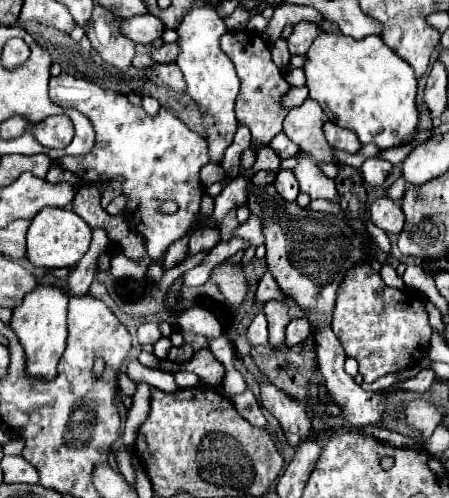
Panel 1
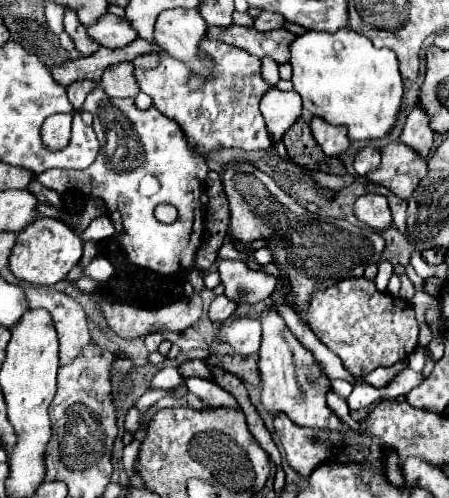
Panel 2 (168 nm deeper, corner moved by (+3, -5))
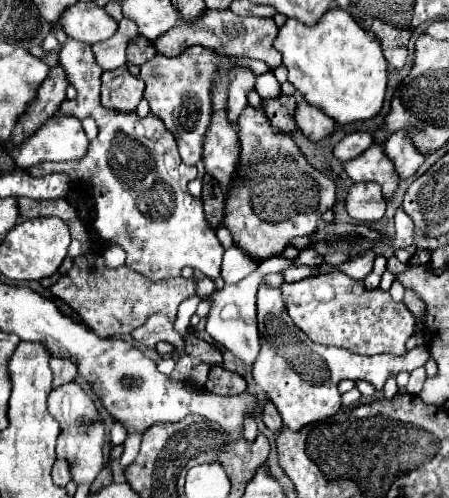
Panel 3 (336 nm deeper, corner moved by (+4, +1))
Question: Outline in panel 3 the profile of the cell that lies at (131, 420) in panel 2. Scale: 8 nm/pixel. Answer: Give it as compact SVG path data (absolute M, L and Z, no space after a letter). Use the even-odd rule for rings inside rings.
M115 423L113 429L111 429L111 433L109 433L109 443L111 443L111 445L119 445L119 443L125 441L125 437L127 437L125 425L123 425L123 423Z

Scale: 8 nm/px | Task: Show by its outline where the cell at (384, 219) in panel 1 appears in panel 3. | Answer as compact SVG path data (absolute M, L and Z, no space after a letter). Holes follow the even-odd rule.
M355 183L349 189L345 207L355 221L363 223L379 221L385 215L385 199L375 183Z

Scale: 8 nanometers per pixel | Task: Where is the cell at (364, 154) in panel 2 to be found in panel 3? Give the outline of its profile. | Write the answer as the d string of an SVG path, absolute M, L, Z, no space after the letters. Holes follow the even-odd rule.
M361 131L361 133L351 133L351 135L347 135L347 137L343 137L337 145L335 145L335 157L339 159L339 161L351 161L351 159L355 159L355 157L359 157L359 153L363 153L365 149L369 149L373 145L373 137L369 135L369 133L365 133L365 131Z

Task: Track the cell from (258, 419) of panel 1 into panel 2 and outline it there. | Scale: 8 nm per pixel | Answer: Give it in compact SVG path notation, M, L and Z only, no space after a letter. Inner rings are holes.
M188 379L186 385L188 385L190 393L196 393L200 399L204 399L204 401L216 405L216 407L240 409L236 399L216 383L208 383L208 381L202 381L202 379Z

